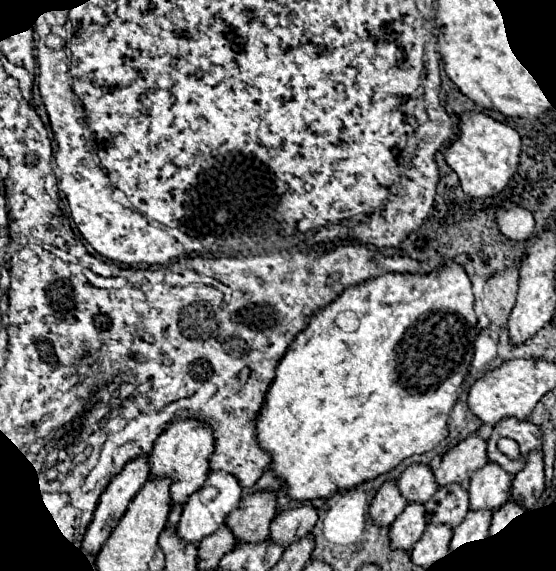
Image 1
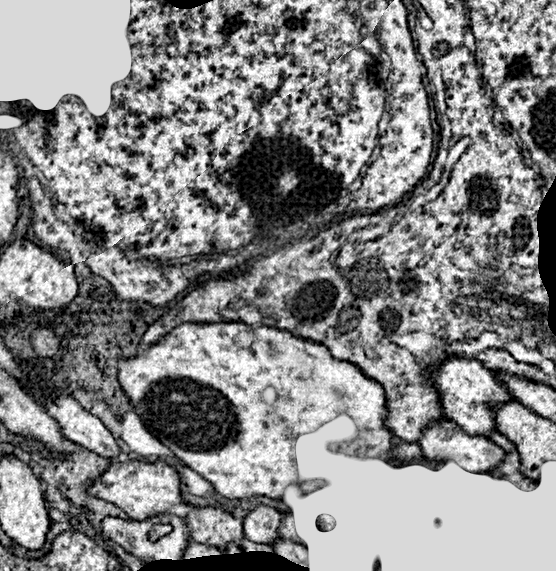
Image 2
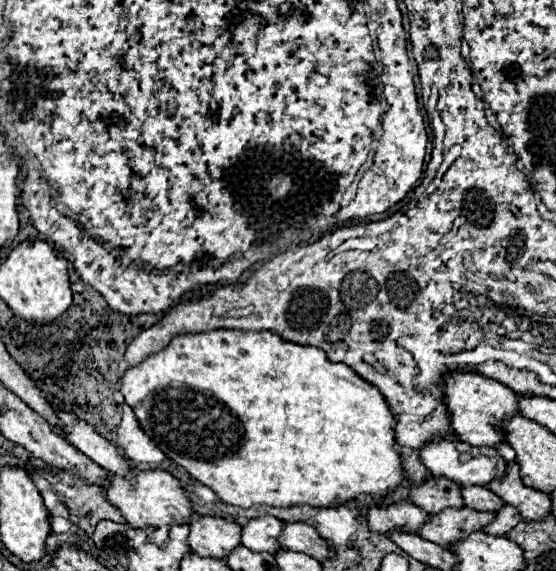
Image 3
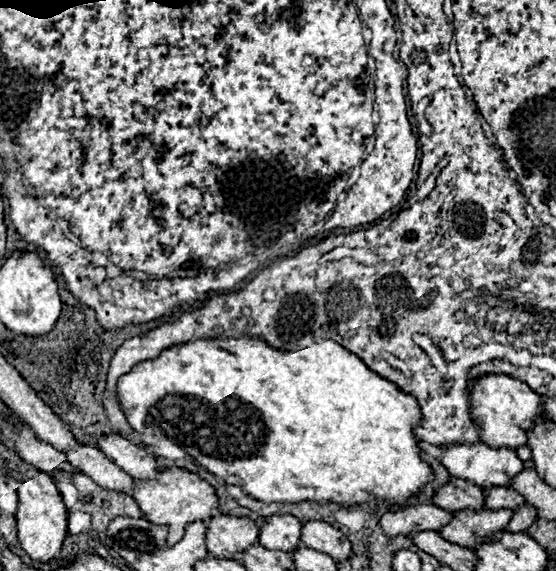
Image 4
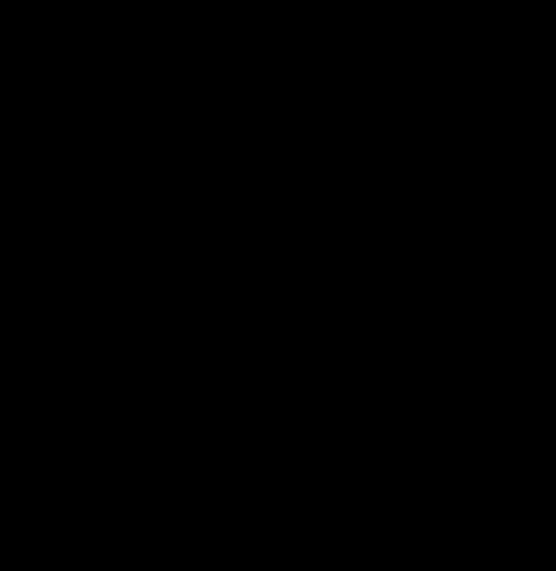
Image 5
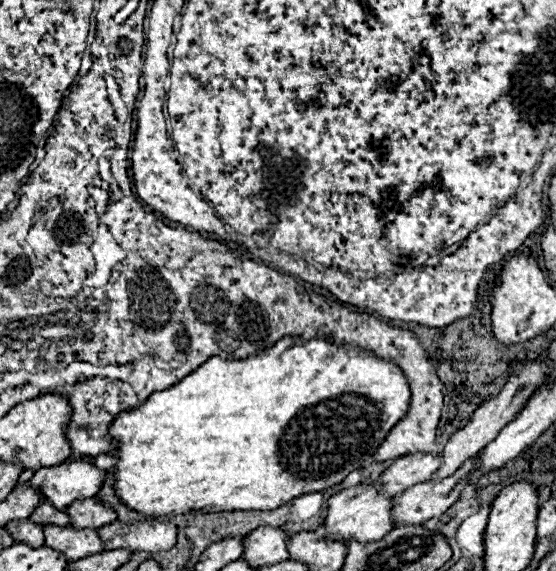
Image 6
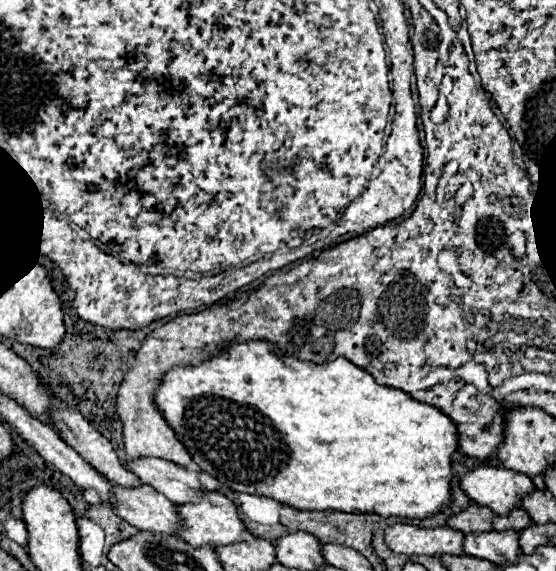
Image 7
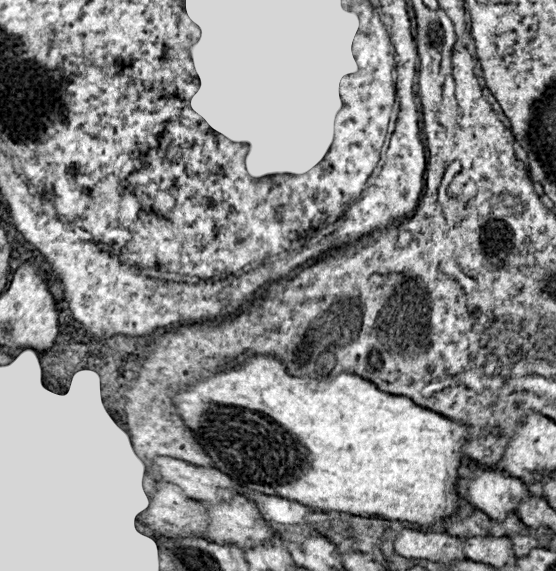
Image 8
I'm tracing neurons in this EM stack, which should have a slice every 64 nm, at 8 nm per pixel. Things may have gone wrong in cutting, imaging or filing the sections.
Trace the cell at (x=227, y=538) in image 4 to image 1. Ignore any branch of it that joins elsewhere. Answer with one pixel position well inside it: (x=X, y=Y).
(x=461, y=462)

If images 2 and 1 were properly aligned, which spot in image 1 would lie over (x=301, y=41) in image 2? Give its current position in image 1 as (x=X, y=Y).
(x=131, y=80)

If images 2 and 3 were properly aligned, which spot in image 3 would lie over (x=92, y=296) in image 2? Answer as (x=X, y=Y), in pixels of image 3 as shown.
(x=85, y=302)

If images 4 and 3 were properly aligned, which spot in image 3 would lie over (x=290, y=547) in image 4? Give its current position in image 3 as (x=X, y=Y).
(x=280, y=553)

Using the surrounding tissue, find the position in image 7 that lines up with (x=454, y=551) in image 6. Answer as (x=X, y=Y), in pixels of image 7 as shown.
(x=101, y=551)

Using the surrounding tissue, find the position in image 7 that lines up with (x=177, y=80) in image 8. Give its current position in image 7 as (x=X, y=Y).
(x=185, y=75)

